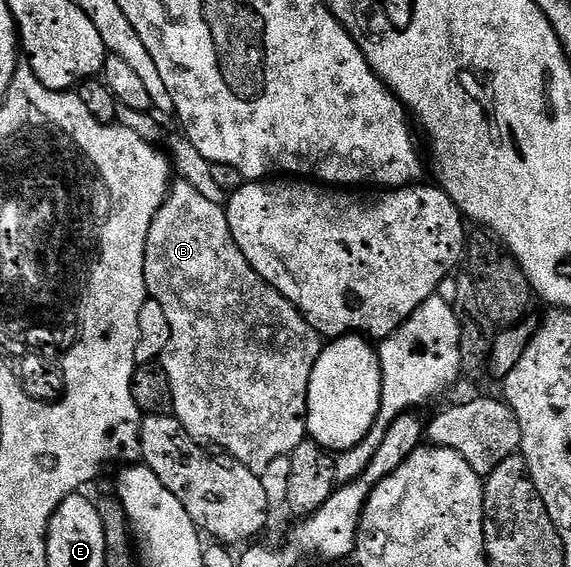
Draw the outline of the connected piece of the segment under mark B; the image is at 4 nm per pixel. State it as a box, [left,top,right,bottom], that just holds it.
[144,180,322,472]

